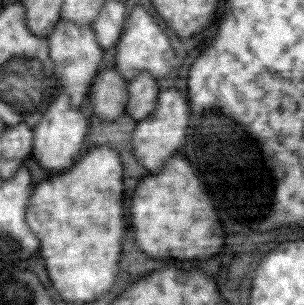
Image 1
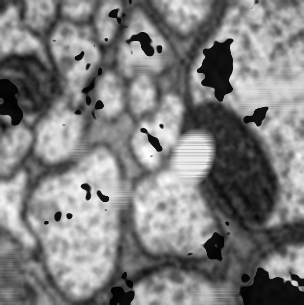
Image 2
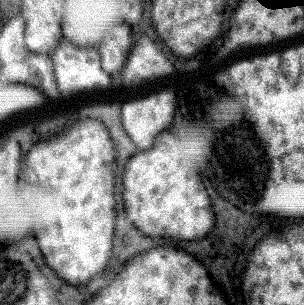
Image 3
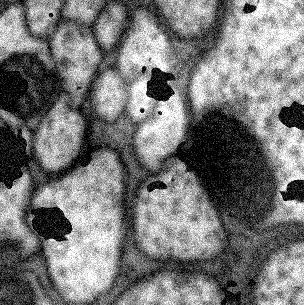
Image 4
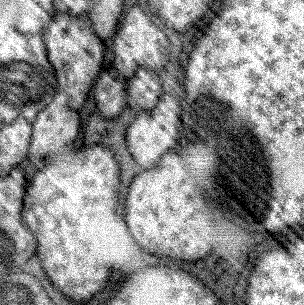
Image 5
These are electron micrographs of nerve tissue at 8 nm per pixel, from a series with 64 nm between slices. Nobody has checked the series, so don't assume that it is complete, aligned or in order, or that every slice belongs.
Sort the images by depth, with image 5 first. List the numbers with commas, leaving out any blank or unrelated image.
5, 3, 2, 1, 4

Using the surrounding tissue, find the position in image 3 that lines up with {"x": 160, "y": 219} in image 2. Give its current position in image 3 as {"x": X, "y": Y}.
{"x": 155, "y": 199}

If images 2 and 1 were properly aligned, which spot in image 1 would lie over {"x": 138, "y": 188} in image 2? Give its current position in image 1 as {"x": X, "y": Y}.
{"x": 138, "y": 188}

